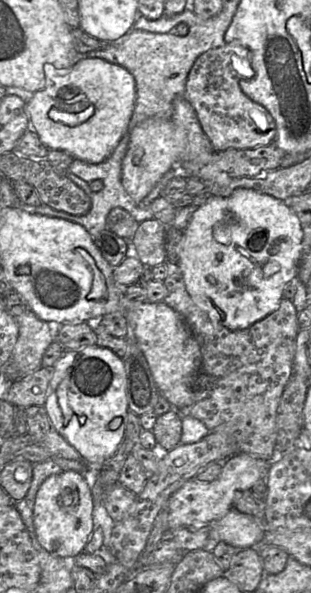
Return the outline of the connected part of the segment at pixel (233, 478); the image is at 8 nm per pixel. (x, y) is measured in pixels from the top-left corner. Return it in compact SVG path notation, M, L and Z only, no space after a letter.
M236 453L222 462L222 470L213 481L185 481L169 498L168 527L173 531L182 526L211 524L224 517L234 506L238 492L250 490L259 480L267 479L272 461L253 457L246 453Z

